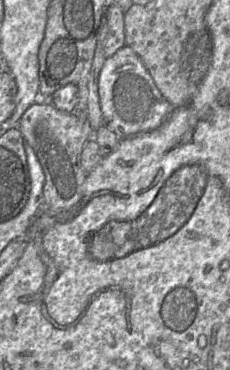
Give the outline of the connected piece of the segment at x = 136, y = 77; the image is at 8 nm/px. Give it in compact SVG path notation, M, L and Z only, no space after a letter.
M127 45L105 60L100 71L98 93L104 126L119 140L157 129L175 108L163 97L140 58Z

